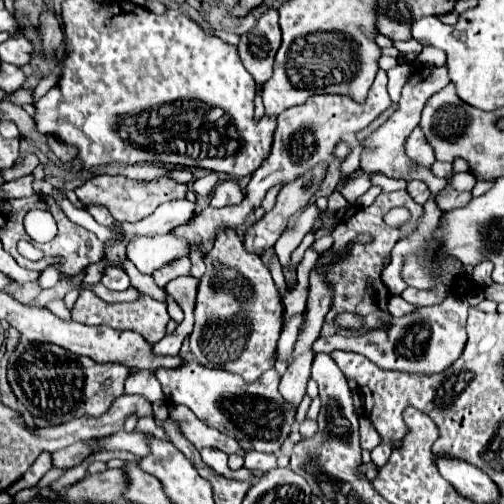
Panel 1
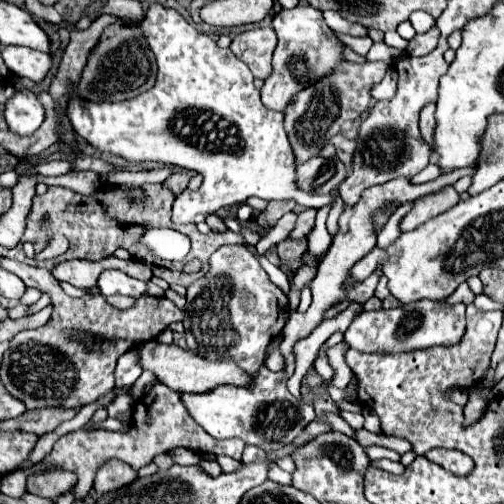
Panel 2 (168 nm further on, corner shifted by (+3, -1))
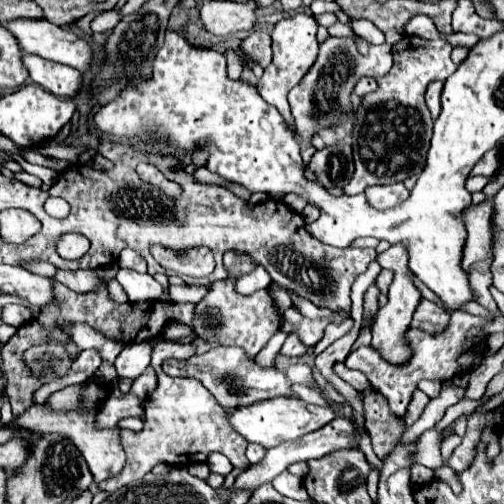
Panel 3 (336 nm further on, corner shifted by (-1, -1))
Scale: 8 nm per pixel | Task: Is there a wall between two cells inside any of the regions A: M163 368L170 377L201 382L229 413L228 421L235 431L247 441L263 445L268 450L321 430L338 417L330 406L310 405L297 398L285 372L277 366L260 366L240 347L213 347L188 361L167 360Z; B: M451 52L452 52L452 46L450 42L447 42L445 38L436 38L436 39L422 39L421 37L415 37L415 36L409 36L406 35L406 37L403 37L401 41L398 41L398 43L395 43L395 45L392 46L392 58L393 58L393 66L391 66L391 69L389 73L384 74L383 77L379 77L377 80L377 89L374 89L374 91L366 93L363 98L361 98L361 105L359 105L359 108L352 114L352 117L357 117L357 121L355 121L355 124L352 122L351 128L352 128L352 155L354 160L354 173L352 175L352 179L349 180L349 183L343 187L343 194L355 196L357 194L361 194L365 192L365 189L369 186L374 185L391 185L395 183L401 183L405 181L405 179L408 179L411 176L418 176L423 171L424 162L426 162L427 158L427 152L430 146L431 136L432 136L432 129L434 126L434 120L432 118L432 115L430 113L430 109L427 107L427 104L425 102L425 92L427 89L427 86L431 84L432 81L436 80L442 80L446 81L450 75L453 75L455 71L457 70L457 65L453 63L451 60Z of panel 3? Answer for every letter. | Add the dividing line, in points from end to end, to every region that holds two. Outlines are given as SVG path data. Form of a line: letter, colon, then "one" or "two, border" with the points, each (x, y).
A: two, border (295, 397), (277, 396), (274, 399), (265, 399), (248, 407), (235, 409), (229, 413)
B: one

